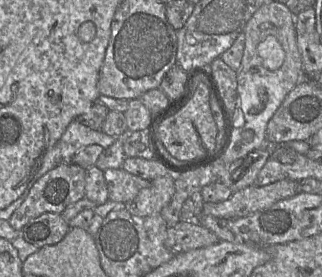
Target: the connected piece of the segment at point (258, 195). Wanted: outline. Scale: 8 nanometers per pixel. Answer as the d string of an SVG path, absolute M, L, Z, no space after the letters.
M288 179L263 187L249 186L234 192L223 202L204 203L203 214L232 221L245 217L299 193L299 182Z

